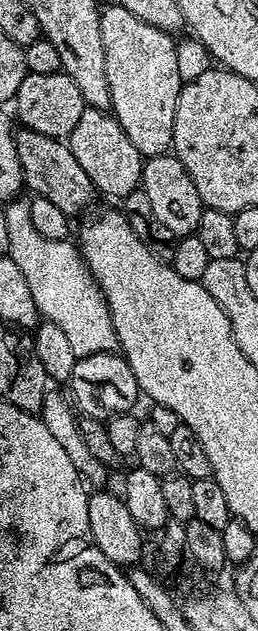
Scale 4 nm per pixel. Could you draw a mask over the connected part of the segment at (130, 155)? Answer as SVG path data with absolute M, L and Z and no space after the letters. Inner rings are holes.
M103 110L103 122L95 122L95 114L93 114L83 124L77 124L75 130L71 130L71 134L67 137L67 142L75 142L75 144L68 144L71 154L79 158L79 166L83 166L87 178L91 178L94 189L100 195L102 192L105 196L123 198L140 185L143 157L135 150L135 146L131 146L131 138L127 138L123 126L119 126L117 117L108 111ZM87 124L93 126L93 132L95 132L93 138L79 138L79 136L87 136L85 134ZM97 128L99 128L99 134L97 134Z

